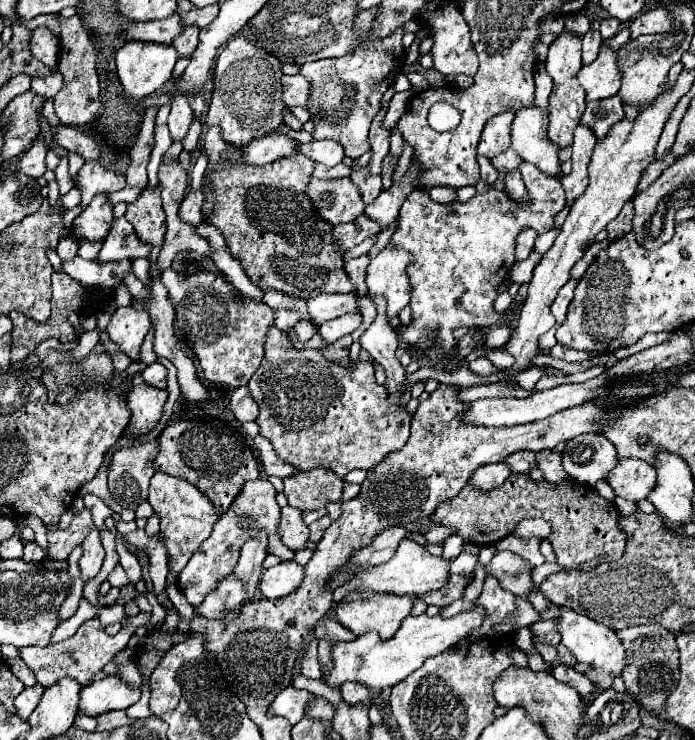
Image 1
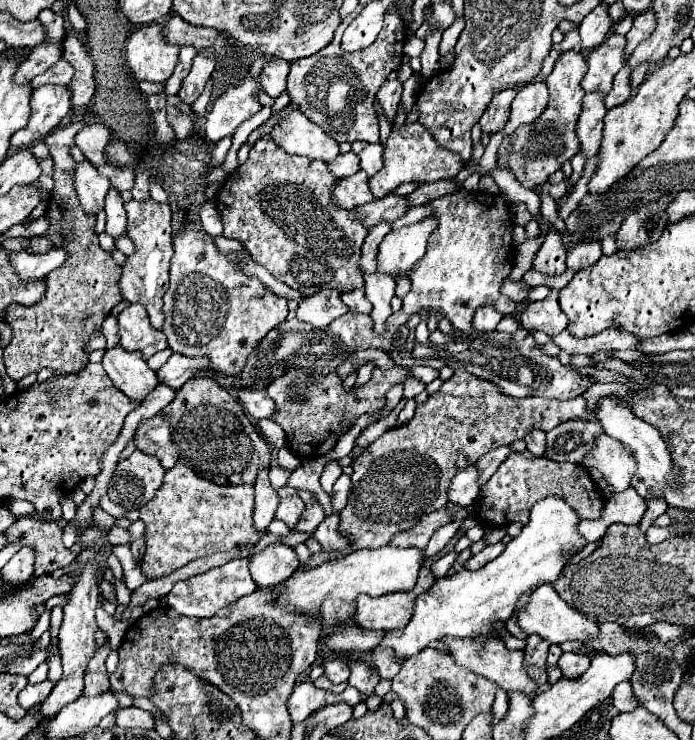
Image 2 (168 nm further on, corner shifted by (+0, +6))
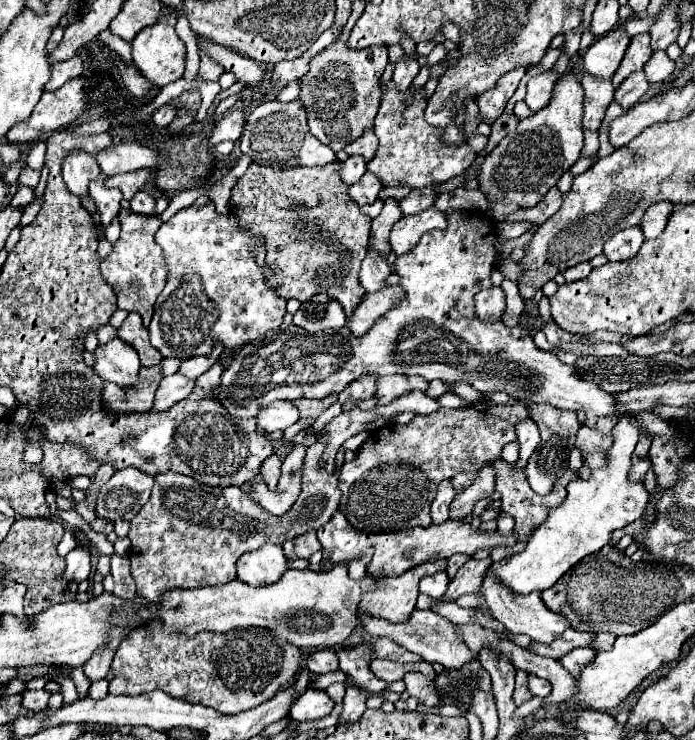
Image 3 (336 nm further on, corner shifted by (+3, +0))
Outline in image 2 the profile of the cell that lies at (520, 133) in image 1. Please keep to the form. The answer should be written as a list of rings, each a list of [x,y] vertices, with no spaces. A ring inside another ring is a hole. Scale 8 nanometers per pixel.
[[[530,82],[518,90],[512,102],[512,114],[504,126],[504,134],[512,134],[520,124],[534,122],[548,104],[548,88],[544,82]]]

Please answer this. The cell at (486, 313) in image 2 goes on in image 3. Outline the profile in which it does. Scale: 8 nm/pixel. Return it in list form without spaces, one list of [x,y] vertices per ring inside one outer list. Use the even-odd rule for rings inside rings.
[[[499,286],[481,290],[475,296],[475,314],[481,322],[499,322],[505,312],[505,292]]]

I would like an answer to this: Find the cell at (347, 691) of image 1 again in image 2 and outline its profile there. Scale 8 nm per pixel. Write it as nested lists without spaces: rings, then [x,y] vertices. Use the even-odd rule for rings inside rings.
[[[342,658],[324,660],[324,674],[330,678],[330,682],[334,682],[334,684],[342,684],[342,682],[348,680],[348,676],[350,676],[350,668],[348,668],[346,660],[342,660]]]

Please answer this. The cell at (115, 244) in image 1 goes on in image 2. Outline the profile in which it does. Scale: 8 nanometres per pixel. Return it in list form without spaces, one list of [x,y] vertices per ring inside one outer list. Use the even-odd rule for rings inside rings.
[[[110,188],[110,192],[106,194],[106,204],[104,204],[104,212],[106,212],[106,232],[116,238],[126,234],[126,212],[124,212],[124,200],[120,196],[120,192],[116,188]]]

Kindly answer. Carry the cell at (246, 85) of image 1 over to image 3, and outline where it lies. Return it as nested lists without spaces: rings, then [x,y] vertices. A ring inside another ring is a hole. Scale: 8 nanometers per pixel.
[[[229,110],[219,122],[215,122],[211,132],[211,144],[219,144],[223,140],[239,140],[245,126],[245,114],[241,110]]]

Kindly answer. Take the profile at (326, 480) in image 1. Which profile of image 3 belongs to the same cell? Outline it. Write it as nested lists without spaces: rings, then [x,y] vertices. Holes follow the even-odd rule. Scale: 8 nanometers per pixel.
[[[309,530],[297,538],[291,538],[283,544],[283,552],[287,558],[305,558],[309,560],[311,554],[315,554],[317,550],[321,550],[321,544],[317,540],[315,530]]]

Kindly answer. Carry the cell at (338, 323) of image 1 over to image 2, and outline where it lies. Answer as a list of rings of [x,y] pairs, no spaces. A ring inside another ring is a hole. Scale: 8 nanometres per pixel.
[[[326,288],[314,296],[304,298],[302,304],[298,306],[296,314],[298,314],[300,322],[308,322],[314,328],[326,328],[330,322],[334,322],[336,318],[340,318],[346,312],[348,312],[348,308],[346,308],[346,304],[342,304],[340,292]]]

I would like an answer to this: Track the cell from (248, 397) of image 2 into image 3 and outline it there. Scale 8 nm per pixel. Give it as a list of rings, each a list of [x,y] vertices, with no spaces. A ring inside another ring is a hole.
[[[277,400],[265,406],[263,410],[259,410],[255,418],[257,418],[257,426],[261,426],[267,434],[271,434],[275,430],[285,430],[291,424],[295,424],[299,420],[299,412],[291,402]]]

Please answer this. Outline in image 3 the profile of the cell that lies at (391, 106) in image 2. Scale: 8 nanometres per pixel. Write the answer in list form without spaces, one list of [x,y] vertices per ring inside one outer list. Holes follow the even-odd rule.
[[[415,56],[399,58],[399,62],[395,64],[395,72],[393,72],[393,82],[395,82],[397,90],[407,92],[407,86],[411,86],[411,80],[417,74],[419,74],[419,64],[417,64]]]

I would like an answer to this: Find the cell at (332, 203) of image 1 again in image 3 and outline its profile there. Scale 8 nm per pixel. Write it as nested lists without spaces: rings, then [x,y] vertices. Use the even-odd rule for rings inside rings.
[[[367,172],[367,174],[363,174],[363,178],[357,184],[349,186],[349,196],[359,206],[365,206],[365,204],[373,204],[377,200],[379,190],[381,190],[381,182],[371,172]]]

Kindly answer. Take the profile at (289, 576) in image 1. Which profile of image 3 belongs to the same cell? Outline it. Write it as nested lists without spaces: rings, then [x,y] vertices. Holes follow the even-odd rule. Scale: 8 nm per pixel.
[[[267,544],[251,554],[243,554],[237,562],[237,578],[251,586],[273,584],[281,580],[287,570],[287,558],[281,546]]]

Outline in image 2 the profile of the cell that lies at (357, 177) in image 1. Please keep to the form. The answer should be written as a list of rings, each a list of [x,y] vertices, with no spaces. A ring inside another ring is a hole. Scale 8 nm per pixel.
[[[354,142],[352,150],[360,156],[360,168],[374,176],[382,168],[382,146],[380,144],[368,144],[368,142]]]

